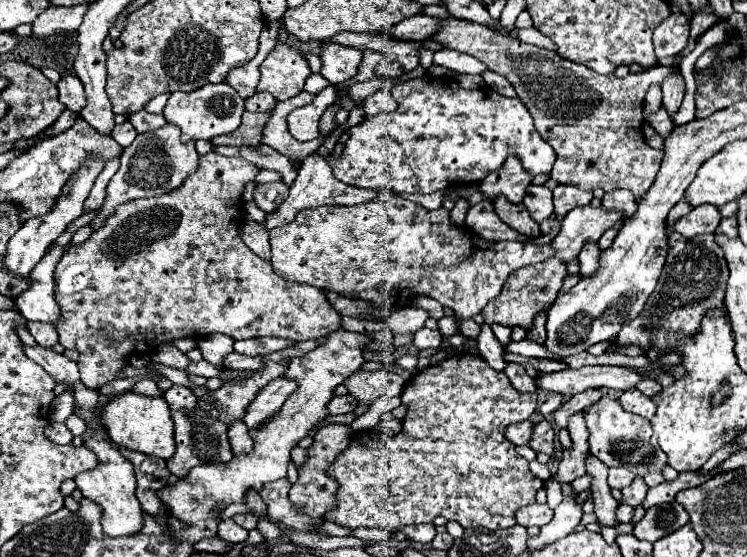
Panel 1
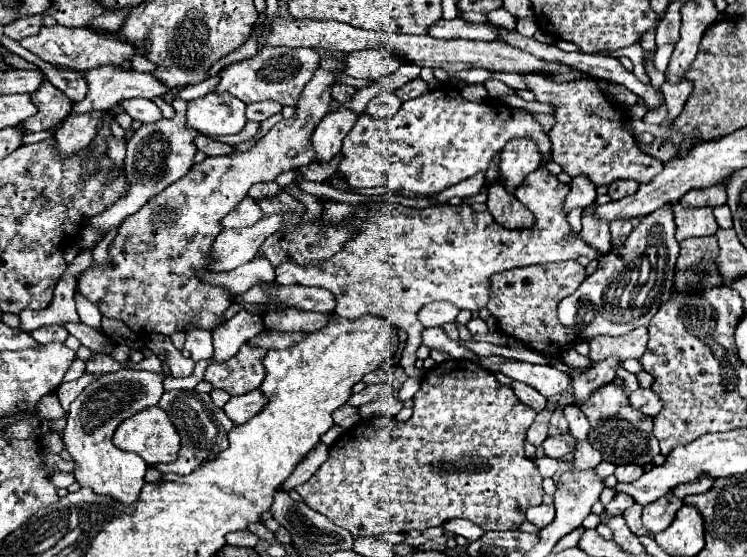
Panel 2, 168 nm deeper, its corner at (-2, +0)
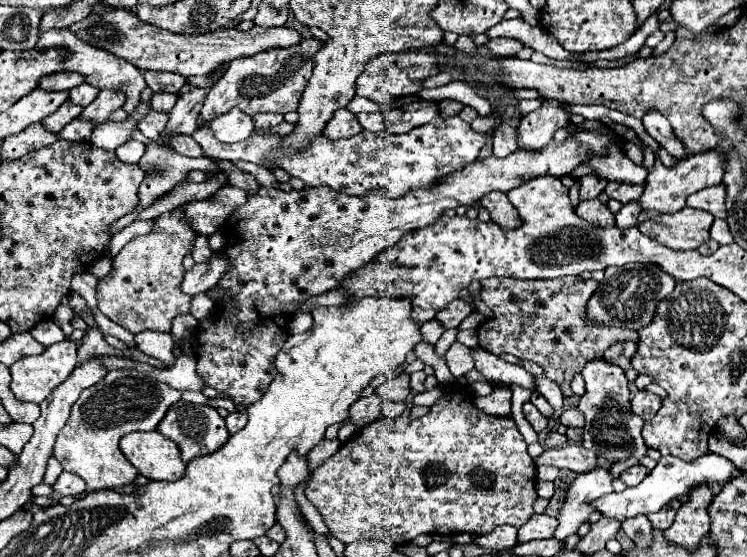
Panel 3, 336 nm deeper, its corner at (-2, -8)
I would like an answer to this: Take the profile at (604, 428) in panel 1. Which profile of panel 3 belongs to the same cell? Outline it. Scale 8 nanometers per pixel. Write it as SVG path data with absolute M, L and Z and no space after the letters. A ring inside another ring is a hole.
M592 360L584 366L582 376L586 380L586 394L580 398L580 404L578 404L578 410L586 418L582 446L586 446L588 450L594 450L598 458L604 458L606 462L618 462L630 456L638 460L646 458L648 446L642 438L644 420L640 420L630 410L630 402L628 402L630 390L628 390L628 380L624 376L624 370L604 360Z

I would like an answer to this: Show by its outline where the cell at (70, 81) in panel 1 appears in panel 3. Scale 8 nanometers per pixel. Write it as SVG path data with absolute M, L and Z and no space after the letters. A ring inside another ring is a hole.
M82 82L80 86L76 86L76 88L72 88L70 92L68 92L68 96L70 96L70 102L72 104L78 104L78 106L88 106L96 96L98 96L98 88L92 88L90 84L86 84L86 82Z

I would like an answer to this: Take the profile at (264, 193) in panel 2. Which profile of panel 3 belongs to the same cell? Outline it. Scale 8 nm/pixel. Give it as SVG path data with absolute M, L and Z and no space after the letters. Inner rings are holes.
M220 160L218 166L220 166L220 170L228 172L228 182L230 182L232 186L238 186L238 188L246 190L246 194L256 194L256 192L260 190L260 184L256 182L256 178L254 178L252 174L234 168L228 160Z

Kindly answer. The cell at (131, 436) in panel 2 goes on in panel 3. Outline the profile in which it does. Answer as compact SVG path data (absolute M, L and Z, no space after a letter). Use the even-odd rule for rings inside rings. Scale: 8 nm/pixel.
M156 430L126 434L120 440L120 450L150 480L174 482L186 470L178 446Z

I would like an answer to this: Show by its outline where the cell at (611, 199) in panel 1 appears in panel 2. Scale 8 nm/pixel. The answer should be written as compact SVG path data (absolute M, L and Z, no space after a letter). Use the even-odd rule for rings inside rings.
M616 180L616 182L610 184L608 194L610 194L612 200L620 200L620 198L630 196L632 192L636 192L636 188L638 188L636 180Z

